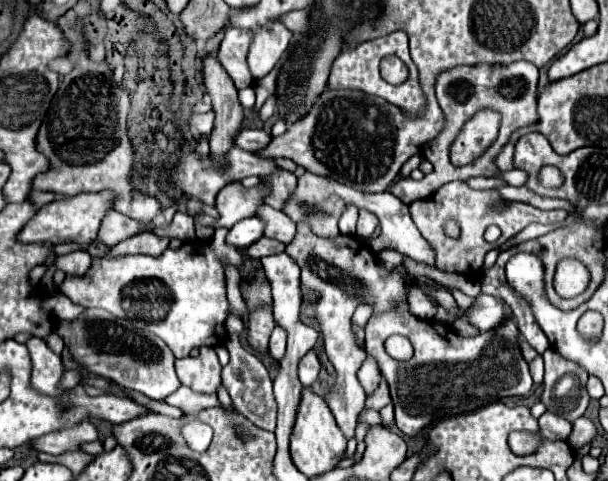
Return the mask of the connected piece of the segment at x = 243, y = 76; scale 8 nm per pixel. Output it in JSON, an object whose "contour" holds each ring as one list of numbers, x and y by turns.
{"contour":[[230,28,220,44,218,50,218,62,222,62,222,68,232,78,234,86,238,90,248,88,254,84,254,76,250,74,246,54,250,48,250,42,254,38,254,32,248,28]]}

